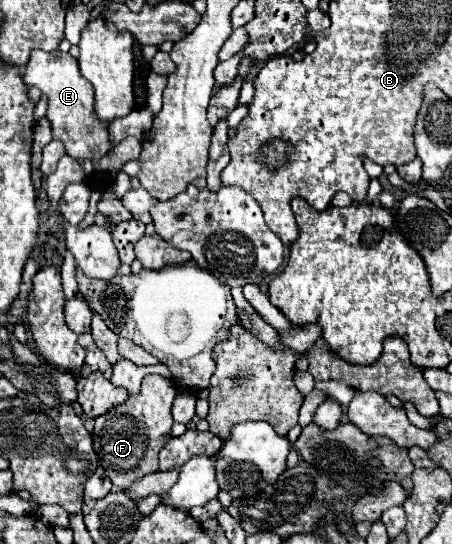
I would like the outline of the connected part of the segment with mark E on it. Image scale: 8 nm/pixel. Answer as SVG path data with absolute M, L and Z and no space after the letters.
M33 50L23 72L23 82L27 88L39 88L47 98L47 120L51 122L53 138L65 144L65 150L71 158L99 160L109 152L109 124L97 118L93 86L83 80L77 60L69 52Z

